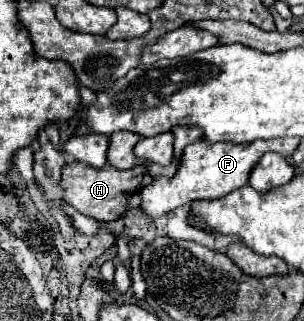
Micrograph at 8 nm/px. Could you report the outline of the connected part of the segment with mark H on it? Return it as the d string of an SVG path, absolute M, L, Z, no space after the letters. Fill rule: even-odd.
M68 163L62 169L62 187L66 187L66 203L72 205L76 211L80 211L82 215L94 217L102 223L114 221L118 217L122 217L128 209L128 201L130 197L142 189L144 185L144 175L148 175L152 163L128 169L128 171L118 171L112 165L106 165L104 169L94 169L86 163Z

